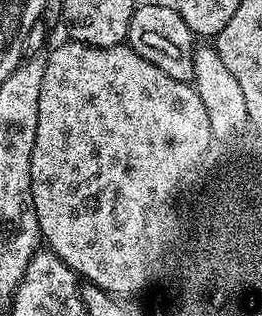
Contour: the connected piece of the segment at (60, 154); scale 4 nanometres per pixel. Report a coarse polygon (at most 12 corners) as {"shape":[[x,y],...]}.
{"shape":[[135,54],[45,56],[31,194],[48,251],[128,298],[197,92]]}

